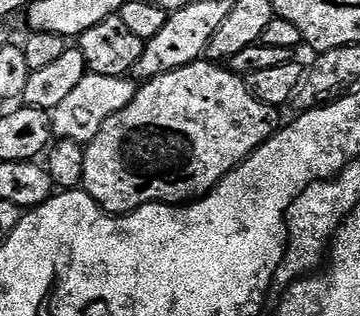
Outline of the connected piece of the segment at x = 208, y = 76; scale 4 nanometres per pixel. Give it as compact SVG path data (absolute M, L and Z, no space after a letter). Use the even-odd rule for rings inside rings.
M202 59L191 63L187 67L179 67L175 71L161 73L159 76L144 82L138 88L135 99L131 99L131 103L127 107L123 107L123 111L111 115L111 119L107 119L107 123L103 123L103 127L99 127L99 135L95 135L95 139L91 139L89 144L85 146L83 179L81 180L84 192L89 193L91 199L95 199L95 203L101 206L104 212L114 215L133 213L144 205L192 203L213 190L228 173L233 172L241 162L246 161L264 141L270 141L276 135L278 129L282 128L283 125L283 120L281 121L281 117L277 113L280 113L278 106L268 105L259 99L255 99L255 95L249 89L248 80L232 73L224 64Z

